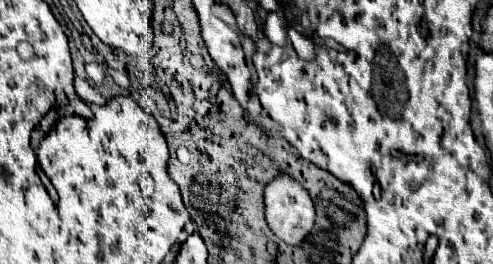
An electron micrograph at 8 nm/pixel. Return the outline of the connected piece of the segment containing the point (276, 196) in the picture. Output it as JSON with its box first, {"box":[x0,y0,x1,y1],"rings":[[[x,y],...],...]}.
{"box":[264,175,316,245],"rings":[[[276,175],[264,187],[264,213],[266,213],[266,223],[274,231],[274,235],[288,245],[300,245],[306,239],[306,235],[312,231],[316,215],[308,191],[290,175]]]}

